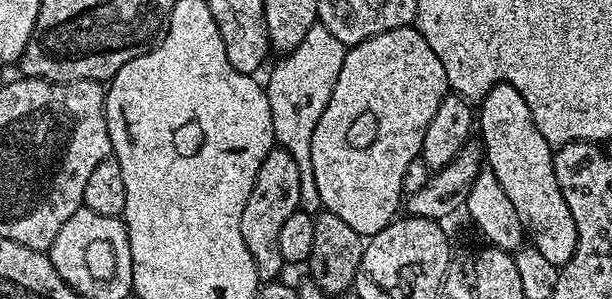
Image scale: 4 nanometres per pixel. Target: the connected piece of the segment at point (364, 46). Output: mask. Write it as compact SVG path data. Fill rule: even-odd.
M414 27L385 31L348 48L333 95L313 127L311 166L320 206L369 239L396 220L404 200L405 167L423 151L423 140L437 107L449 96L445 67L433 55L426 36Z

